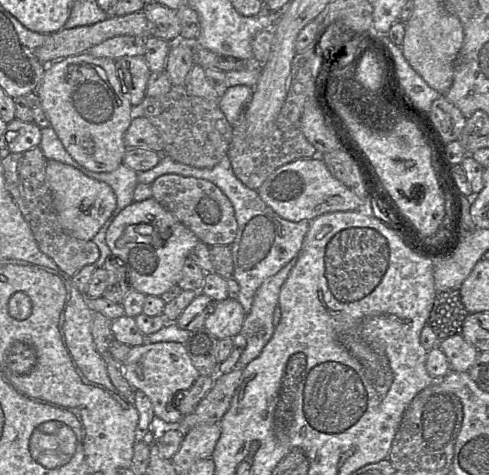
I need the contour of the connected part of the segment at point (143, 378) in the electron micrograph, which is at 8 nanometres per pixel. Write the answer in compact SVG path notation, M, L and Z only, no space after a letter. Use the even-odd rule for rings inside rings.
M145 342L131 347L124 365L124 377L135 390L144 392L152 402L155 417L165 423L179 423L184 417L174 407L176 392L188 390L200 376L194 367L184 343Z

